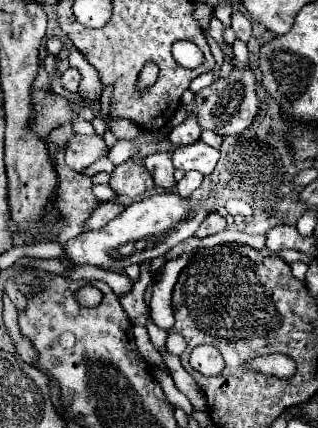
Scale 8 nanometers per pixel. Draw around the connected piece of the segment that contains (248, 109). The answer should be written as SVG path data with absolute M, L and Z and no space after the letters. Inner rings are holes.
M211 17L209 29L211 29L211 36L219 44L220 49L226 55L229 55L232 65L231 75L227 79L217 79L209 87L195 93L193 103L189 107L185 107L185 109L179 109L175 113L171 125L175 127L175 125L183 123L189 113L195 113L197 119L199 119L199 125L203 129L211 129L211 131L215 131L219 135L237 135L237 133L245 131L247 127L251 127L251 123L255 119L255 113L257 113L259 99L255 95L255 77L253 77L251 69L238 69L235 67L233 49L223 41L224 25L217 17Z

